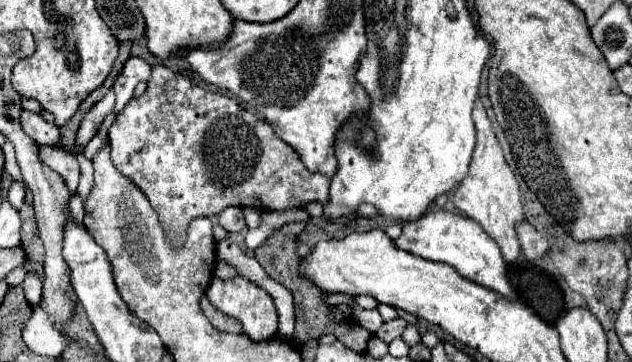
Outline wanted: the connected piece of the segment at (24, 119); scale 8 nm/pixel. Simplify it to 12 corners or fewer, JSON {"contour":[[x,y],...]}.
{"contour":[[22,111],[20,125],[38,145],[60,145],[60,129]]}

